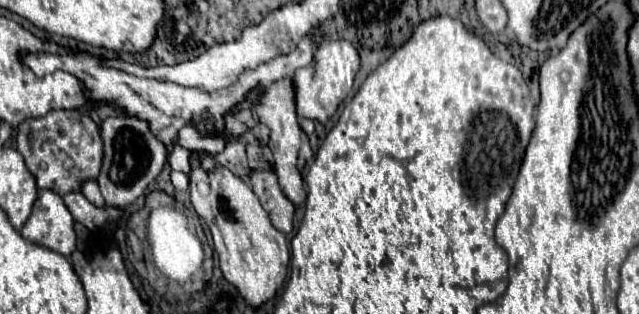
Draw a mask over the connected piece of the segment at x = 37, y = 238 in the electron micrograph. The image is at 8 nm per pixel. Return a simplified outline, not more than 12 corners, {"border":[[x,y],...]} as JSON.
{"border":[[41,189],[19,231],[27,241],[69,257],[73,215],[59,193]]}

